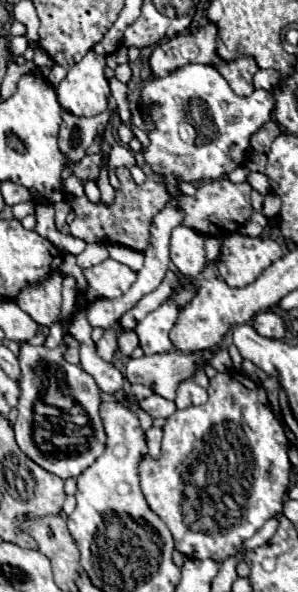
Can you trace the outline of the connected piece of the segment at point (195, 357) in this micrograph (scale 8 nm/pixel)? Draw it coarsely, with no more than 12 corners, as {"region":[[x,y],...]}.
{"region":[[165,352],[129,358],[125,378],[173,400],[205,354]]}

